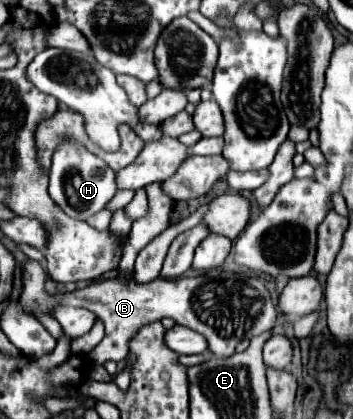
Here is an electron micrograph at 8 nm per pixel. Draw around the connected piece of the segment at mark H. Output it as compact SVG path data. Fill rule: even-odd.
M62 143L58 145L52 167L50 167L50 187L48 193L52 201L72 219L86 221L90 215L98 213L102 207L108 205L108 201L116 193L116 173L96 155L86 151L78 143Z

